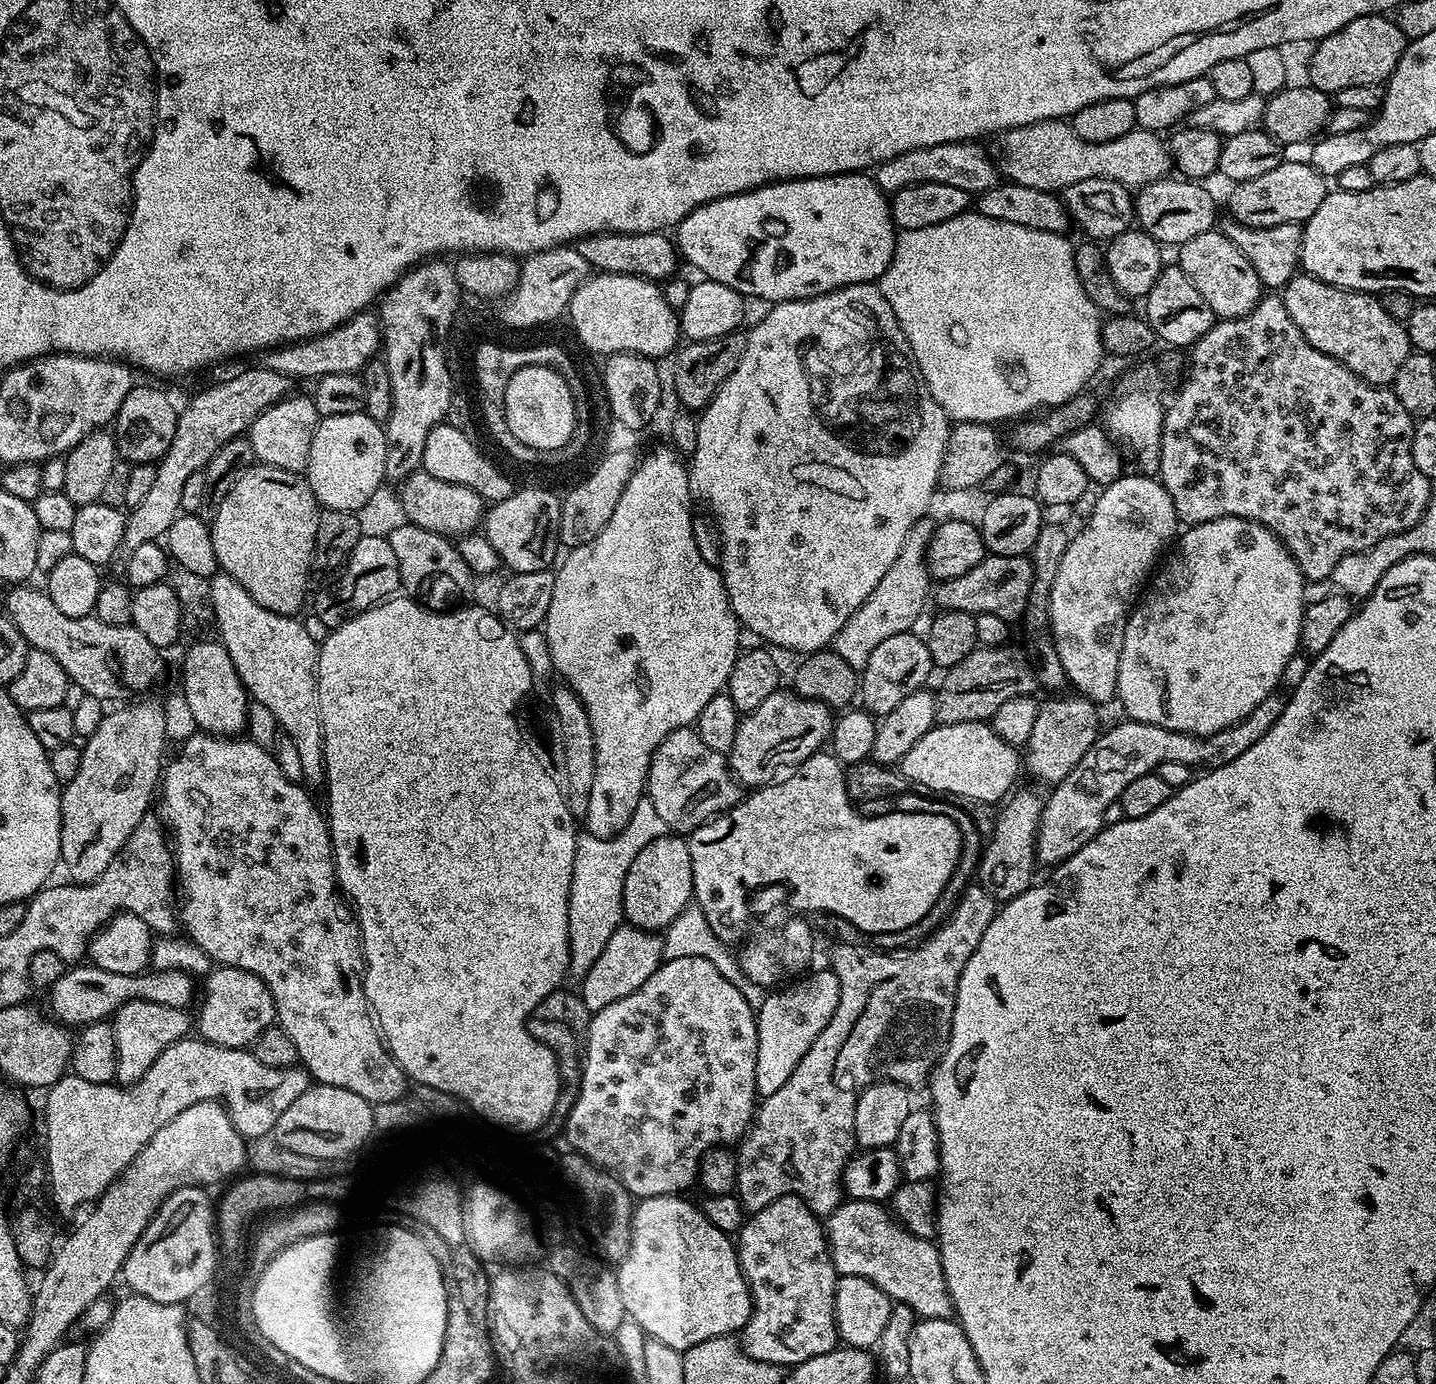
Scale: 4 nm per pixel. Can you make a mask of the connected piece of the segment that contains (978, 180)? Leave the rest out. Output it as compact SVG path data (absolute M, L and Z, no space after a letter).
M961 142L906 150L906 154L898 154L875 165L876 185L885 194L922 182L942 182L945 186L958 186L958 190L966 190L969 194L985 192L998 183L998 169L993 157L989 153L987 156L978 145L979 143L976 142Z

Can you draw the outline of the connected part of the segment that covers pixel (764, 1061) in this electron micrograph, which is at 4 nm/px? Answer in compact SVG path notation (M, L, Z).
M830 968L816 971L811 971L792 983L769 993L757 1009L758 1065L755 1066L755 1084L759 1097L763 1098L774 1094L786 1082L787 1078L790 1078L790 1074L794 1072L798 1062L805 1056L813 1042L817 1040L821 1030L829 1024L834 1010L837 1009L841 998L841 987L838 985L837 976Z

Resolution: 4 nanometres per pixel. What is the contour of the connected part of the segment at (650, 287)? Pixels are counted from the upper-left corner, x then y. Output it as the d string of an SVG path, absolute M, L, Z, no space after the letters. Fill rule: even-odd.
M596 272L584 280L578 290L574 290L574 298L568 304L567 319L572 319L572 328L576 336L592 352L601 352L607 358L616 352L633 352L639 356L661 358L677 351L682 340L680 317L677 309L666 302L659 283L646 280L643 276L630 274L614 274L613 272Z

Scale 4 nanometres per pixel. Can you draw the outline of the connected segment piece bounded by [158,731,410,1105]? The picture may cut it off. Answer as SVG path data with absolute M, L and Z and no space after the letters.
M197 731L196 736L192 736L184 745L180 748L180 753L176 757L169 759L167 761L166 767L162 772L162 783L159 785L158 792L159 795L164 795L164 797L159 797L158 806L160 802L160 812L159 815L162 817L162 824L165 829L170 833L171 843L174 845L174 859L176 862L176 874L178 877L178 920L185 928L187 939L191 940L193 944L196 944L208 955L213 962L217 965L226 968L241 968L247 972L253 972L258 978L262 978L262 982L270 990L270 994L274 998L276 1003L276 1020L278 1021L278 1026L285 1031L286 1034L290 1036L294 1046L297 1047L297 1054L299 1056L299 1063L303 1067L308 1069L309 1077L317 1084L329 1084L330 1086L338 1086L342 1090L354 1090L354 1094L358 1094L362 1098L366 1098L371 1105L378 1103L390 1102L391 1100L400 1100L404 1095L403 1092L407 1090L408 1084L410 1085L409 1077L405 1076L404 1069L401 1068L398 1061L392 1057L392 1053L388 1051L382 1037L380 1034L379 1027L372 1015L372 1010L368 1006L368 996L360 996L360 984L356 984L356 971L354 966L360 965L360 956L356 956L356 924L352 924L352 919L348 917L348 912L344 912L344 904L340 904L336 898L336 893L332 889L332 873L331 864L328 860L328 844L332 840L332 835L325 835L325 831L328 828L328 822L323 811L316 809L316 804L314 801L308 797L309 789L305 787L303 783L291 780L286 773L280 769L280 764L263 748L260 744L255 744L252 740L244 740L245 738L225 738L222 736L217 736L215 734L209 734L207 732Z

